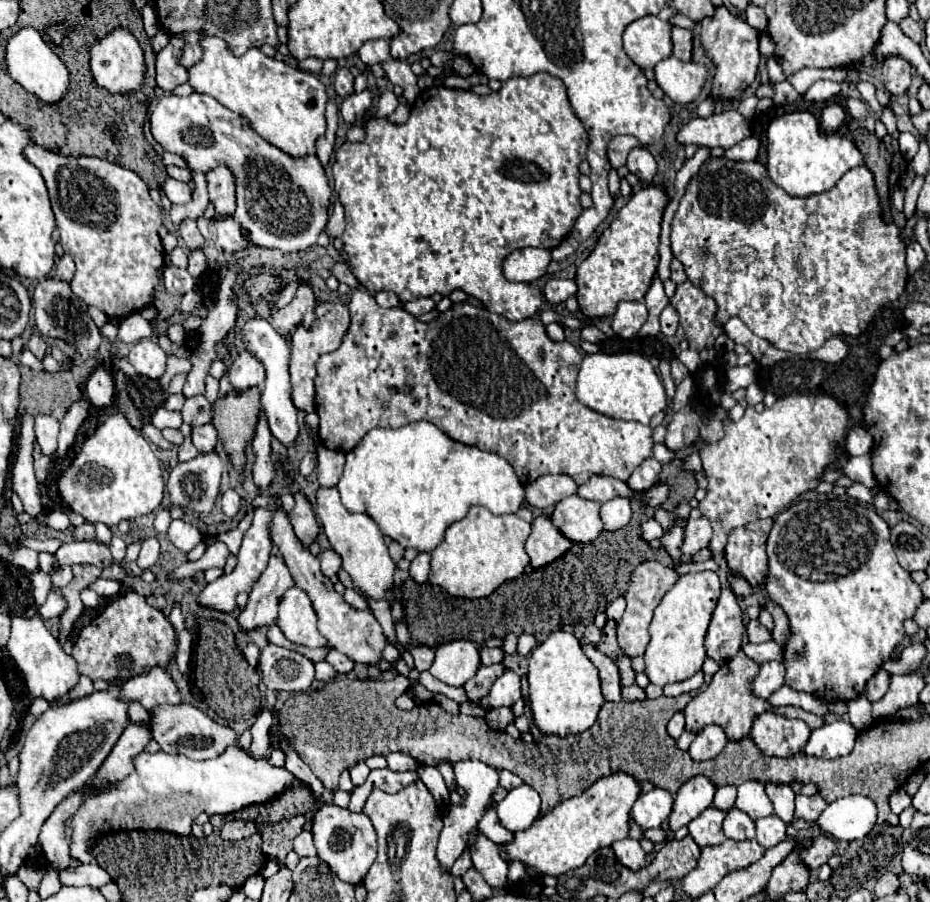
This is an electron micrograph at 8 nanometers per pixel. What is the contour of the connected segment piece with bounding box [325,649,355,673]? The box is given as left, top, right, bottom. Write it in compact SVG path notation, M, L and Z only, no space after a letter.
M331 649L325 659L327 659L339 673L349 673L349 671L353 671L353 665L355 665L347 655L343 655L343 653L335 651L335 649Z

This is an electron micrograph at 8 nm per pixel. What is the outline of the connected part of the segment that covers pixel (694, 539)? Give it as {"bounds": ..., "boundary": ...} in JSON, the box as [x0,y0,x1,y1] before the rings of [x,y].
{"bounds":[683,517,713,555],"boundary":[[[699,517],[699,519],[689,519],[687,521],[687,531],[685,531],[685,541],[683,541],[683,553],[687,555],[695,555],[699,549],[709,545],[713,531],[711,531],[711,523],[707,517]]]}

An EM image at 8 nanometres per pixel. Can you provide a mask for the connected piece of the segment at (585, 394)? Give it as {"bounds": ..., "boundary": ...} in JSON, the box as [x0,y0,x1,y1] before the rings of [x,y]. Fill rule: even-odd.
{"bounds":[577,352,667,425],"boundary":[[[604,352],[585,355],[581,367],[579,367],[579,377],[577,377],[577,399],[587,405],[589,409],[611,417],[611,419],[633,419],[639,421],[641,425],[649,425],[651,417],[659,411],[665,411],[667,407],[667,395],[661,385],[659,375],[655,373],[653,365],[648,358],[639,353],[617,353],[617,355],[607,355]]]}

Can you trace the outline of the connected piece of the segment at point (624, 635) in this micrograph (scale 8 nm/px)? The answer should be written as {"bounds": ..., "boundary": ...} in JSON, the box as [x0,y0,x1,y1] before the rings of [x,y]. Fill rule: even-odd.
{"bounds":[617,561,679,657],"boundary":[[[645,561],[641,565],[637,565],[637,569],[631,575],[631,585],[629,591],[625,593],[627,599],[627,609],[621,617],[621,621],[617,623],[617,639],[619,639],[619,647],[623,649],[623,653],[627,657],[637,657],[645,653],[645,647],[649,645],[649,623],[653,617],[653,609],[661,603],[663,595],[679,581],[679,573],[673,567],[665,567],[657,561]]]}

